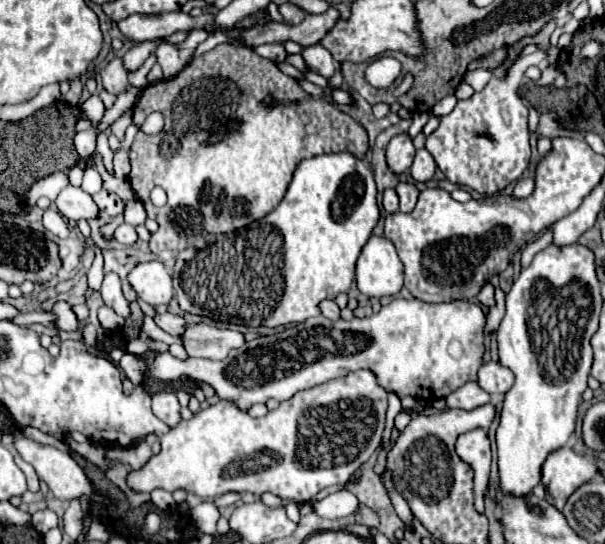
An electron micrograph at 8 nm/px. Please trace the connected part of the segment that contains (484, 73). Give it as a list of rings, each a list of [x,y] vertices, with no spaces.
[[[479,68],[473,71],[467,71],[464,81],[467,82],[475,91],[481,91],[489,82],[492,71]]]

